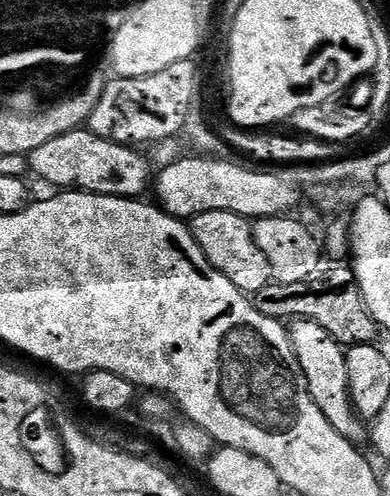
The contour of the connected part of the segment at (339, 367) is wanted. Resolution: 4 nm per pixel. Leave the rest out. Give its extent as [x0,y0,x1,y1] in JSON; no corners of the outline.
[290,320,366,445]

